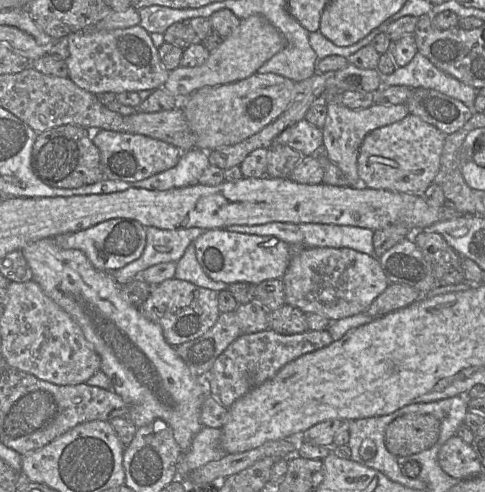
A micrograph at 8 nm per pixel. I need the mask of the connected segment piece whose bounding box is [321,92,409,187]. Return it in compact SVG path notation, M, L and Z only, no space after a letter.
M327 92L324 99L322 100L325 102L327 108L327 118L323 128L321 129L322 153L329 161L333 162L340 168L340 170L347 177L350 186L362 187L357 170L357 159L359 148L365 136L377 128L402 120L409 114L409 111L405 104L373 104L367 108L352 110L331 100L334 95L335 92Z

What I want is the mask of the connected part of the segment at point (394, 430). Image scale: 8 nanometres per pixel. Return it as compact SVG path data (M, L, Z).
M409 413L390 422L384 435L387 450L406 457L431 448L439 438L440 422L431 414Z

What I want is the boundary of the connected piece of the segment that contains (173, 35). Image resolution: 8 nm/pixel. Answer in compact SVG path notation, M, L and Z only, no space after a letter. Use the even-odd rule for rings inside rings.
M189 18L170 25L163 33L163 41L184 49L201 43L211 32L209 18Z

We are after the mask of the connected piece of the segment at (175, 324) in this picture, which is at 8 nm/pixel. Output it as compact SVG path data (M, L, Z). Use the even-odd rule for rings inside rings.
M176 278L152 286L152 291L142 303L140 310L146 318L161 326L165 340L173 347L206 333L220 315L217 291Z

